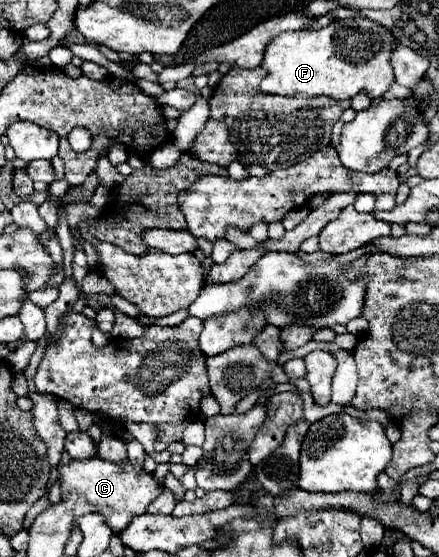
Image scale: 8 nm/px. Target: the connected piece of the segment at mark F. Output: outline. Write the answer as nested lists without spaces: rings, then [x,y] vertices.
[[[368,18],[334,20],[318,32],[284,32],[266,46],[262,68],[266,76],[260,84],[264,94],[280,96],[330,96],[336,100],[354,98],[358,92],[368,92],[370,98],[380,98],[394,82],[390,66],[392,32]]]

